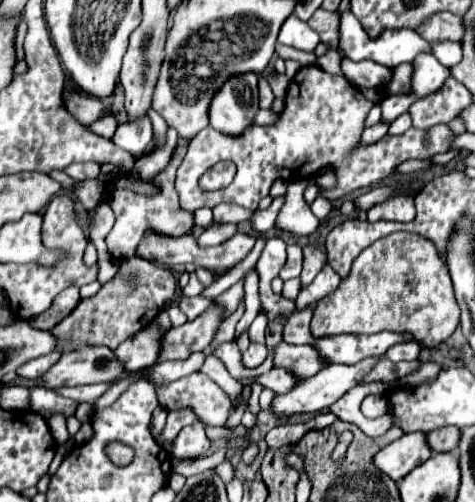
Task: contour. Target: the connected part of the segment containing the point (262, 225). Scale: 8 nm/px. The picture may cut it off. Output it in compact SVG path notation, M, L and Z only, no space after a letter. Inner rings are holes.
M283 197L273 199L273 203L271 203L269 209L265 209L265 211L259 211L259 209L257 209L257 211L253 213L253 217L251 217L249 221L251 221L251 227L253 227L253 231L255 231L257 235L267 233L267 231L273 227L273 223L275 223L275 219L277 219L277 213L279 213L281 205L283 205Z

